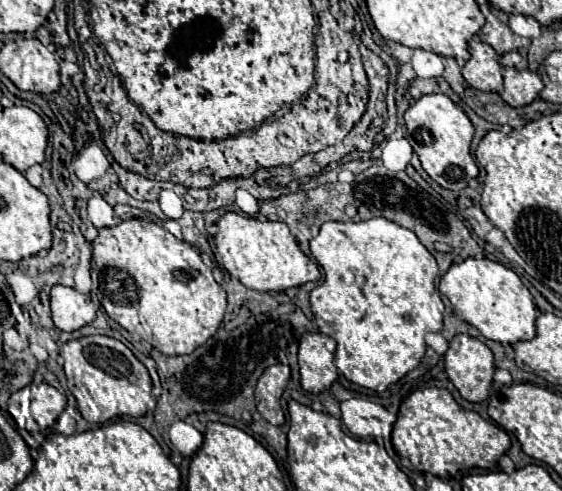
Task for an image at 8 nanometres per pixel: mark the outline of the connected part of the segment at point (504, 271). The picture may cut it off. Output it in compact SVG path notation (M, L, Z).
M469 257L469 259L465 259L463 263L453 263L453 265L449 267L449 271L441 277L439 291L449 297L451 305L455 307L455 311L457 311L469 325L477 327L479 333L481 333L485 339L499 341L499 343L503 343L503 345L513 345L513 343L517 343L517 341L533 339L533 337L535 337L537 307L535 307L535 303L533 303L533 297L531 297L529 289L521 283L521 279L517 277L517 273L513 273L511 269L503 267L503 265L497 263L497 261L491 261L491 259L486 257L481 259Z

